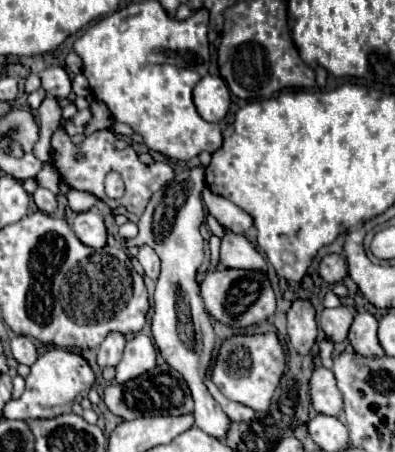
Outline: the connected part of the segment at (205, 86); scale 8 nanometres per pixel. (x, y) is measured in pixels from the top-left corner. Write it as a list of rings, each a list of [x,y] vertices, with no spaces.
[[[207,74],[193,88],[193,102],[203,120],[221,122],[229,110],[231,92],[221,76]]]

